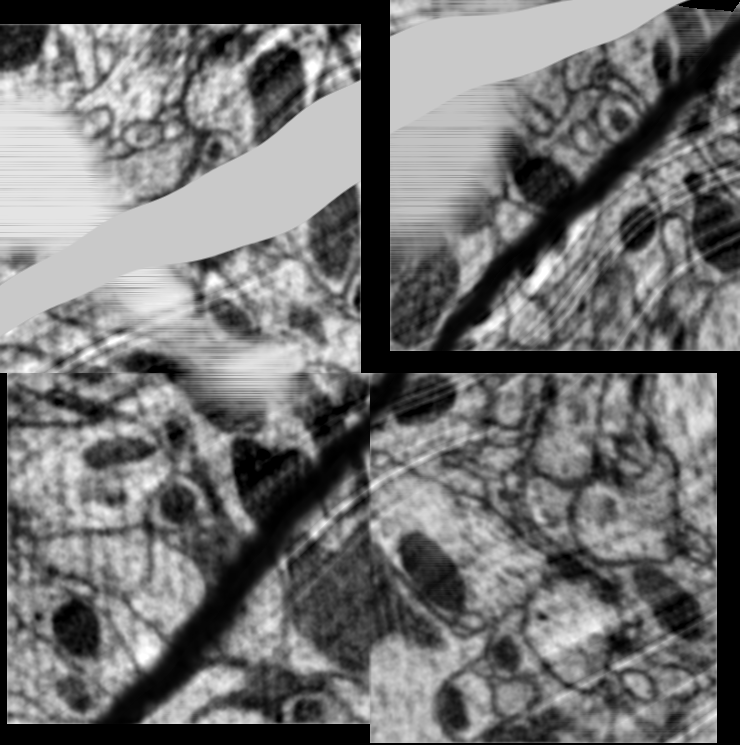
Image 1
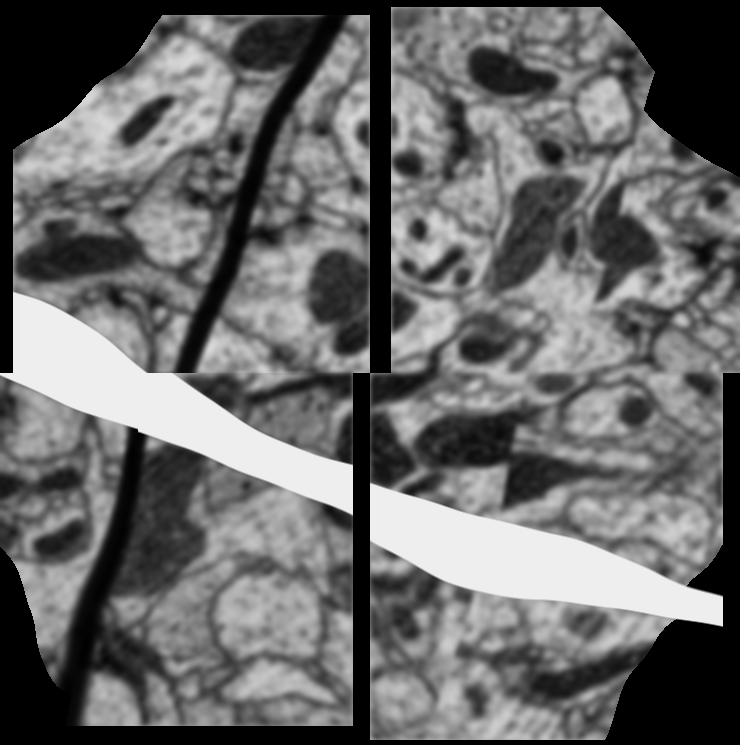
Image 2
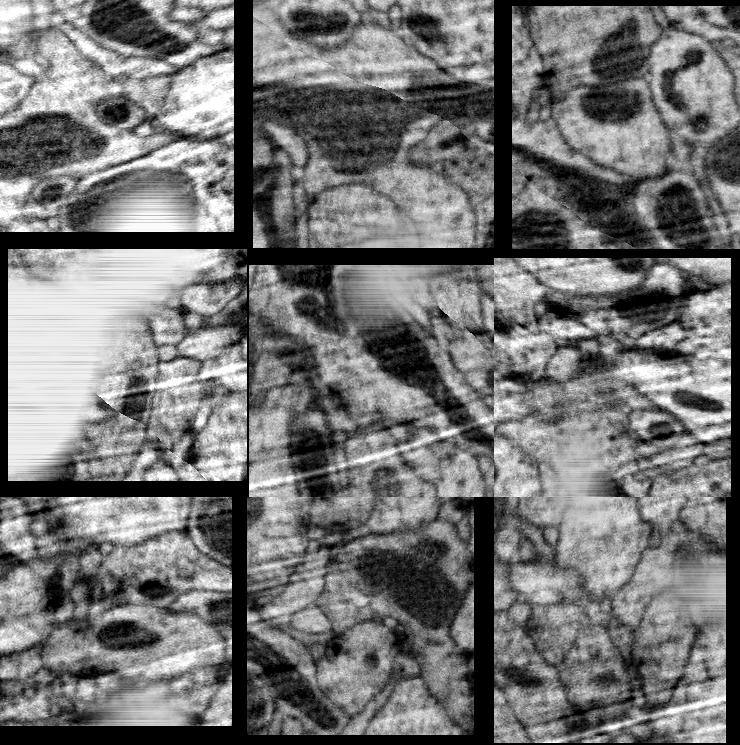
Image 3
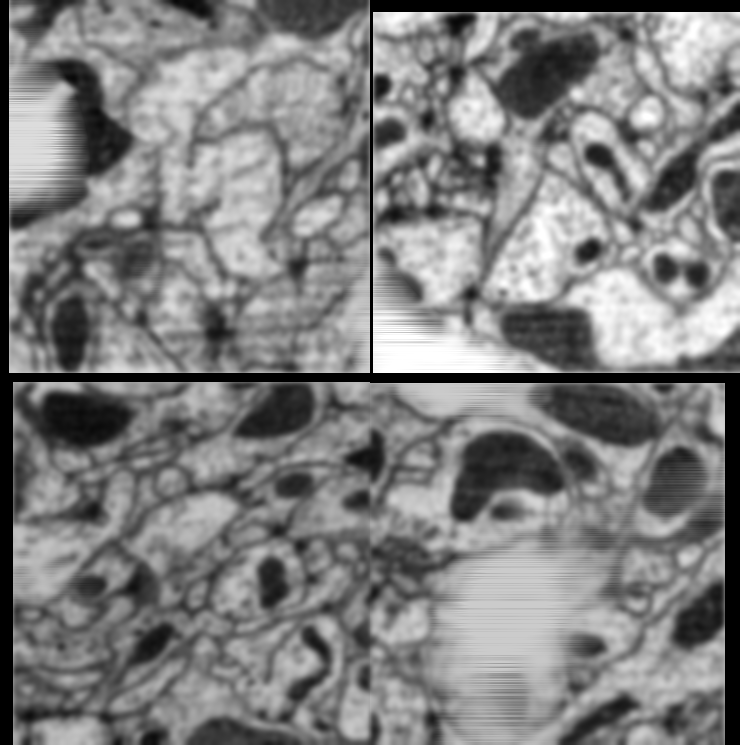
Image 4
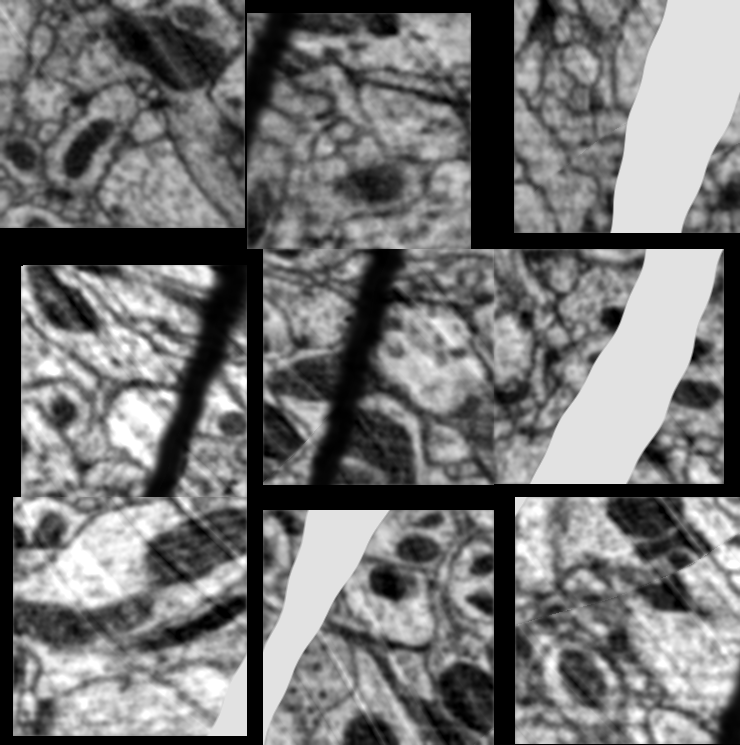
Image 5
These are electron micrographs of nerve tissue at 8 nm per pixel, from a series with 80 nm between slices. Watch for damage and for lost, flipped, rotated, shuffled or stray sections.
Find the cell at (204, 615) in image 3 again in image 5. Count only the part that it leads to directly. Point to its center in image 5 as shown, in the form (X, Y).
(71, 408)

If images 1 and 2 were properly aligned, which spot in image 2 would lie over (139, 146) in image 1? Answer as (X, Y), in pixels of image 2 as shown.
(707, 340)

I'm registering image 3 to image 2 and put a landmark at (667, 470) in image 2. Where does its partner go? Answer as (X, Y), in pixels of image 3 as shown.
(484, 434)

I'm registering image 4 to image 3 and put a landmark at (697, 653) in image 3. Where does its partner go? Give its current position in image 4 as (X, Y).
(144, 328)

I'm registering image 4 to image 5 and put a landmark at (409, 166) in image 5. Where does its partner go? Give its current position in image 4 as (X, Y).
(400, 646)

